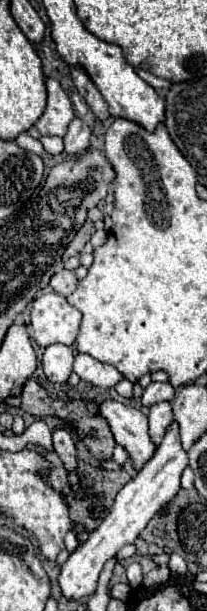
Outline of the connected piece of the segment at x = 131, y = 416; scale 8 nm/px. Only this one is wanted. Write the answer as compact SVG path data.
M105 400L99 408L107 418L115 442L121 444L135 470L141 470L155 454L157 444L149 436L149 420L139 408L125 406L115 400Z

